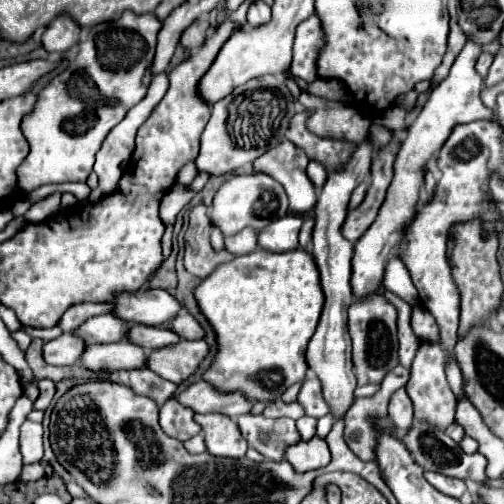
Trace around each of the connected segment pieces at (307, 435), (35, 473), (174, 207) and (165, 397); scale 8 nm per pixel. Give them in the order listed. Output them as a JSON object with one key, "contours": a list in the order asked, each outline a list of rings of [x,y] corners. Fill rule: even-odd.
{"contours":[[[[302,416],[300,420],[296,420],[296,428],[298,428],[302,440],[310,440],[316,434],[316,418]]],[[[26,464],[26,466],[22,468],[20,480],[22,480],[22,482],[32,482],[32,480],[40,480],[40,478],[44,478],[44,476],[46,476],[46,474],[44,474],[42,464]]],[[[174,186],[170,192],[164,194],[162,202],[160,202],[160,220],[164,222],[164,226],[174,224],[176,214],[192,200],[194,192],[188,190],[188,186]]],[[[136,368],[136,370],[130,370],[130,372],[140,372],[140,374],[130,374],[130,388],[136,394],[152,398],[160,406],[164,402],[168,402],[176,394],[176,390],[178,390],[178,384],[160,378],[158,374],[154,374],[148,368]]]]}

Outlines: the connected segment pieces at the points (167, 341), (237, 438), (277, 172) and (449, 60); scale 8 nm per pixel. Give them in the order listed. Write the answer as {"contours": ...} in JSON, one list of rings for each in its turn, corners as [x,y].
{"contours":[[[[136,324],[134,328],[130,328],[130,342],[146,348],[146,352],[178,344],[180,340],[182,340],[182,336],[178,336],[174,330],[164,328],[164,326]]],[[[194,414],[194,420],[202,426],[206,448],[214,456],[242,458],[248,450],[244,436],[238,432],[238,424],[222,414]]],[[[284,140],[256,158],[252,162],[252,172],[262,172],[280,182],[290,198],[290,208],[296,212],[308,212],[316,204],[316,190],[306,176],[306,166],[306,156],[302,156],[290,140]]],[[[452,14],[452,18],[450,18],[450,36],[448,36],[448,50],[446,50],[446,56],[444,56],[444,60],[442,60],[442,64],[438,66],[438,72],[434,74],[434,86],[440,82],[440,80],[444,80],[446,76],[448,76],[448,72],[450,72],[450,66],[454,64],[454,60],[456,60],[456,56],[460,54],[460,50],[462,50],[462,46],[466,44],[466,34],[462,32],[462,28],[458,26],[458,20],[456,20],[456,16]]]]}

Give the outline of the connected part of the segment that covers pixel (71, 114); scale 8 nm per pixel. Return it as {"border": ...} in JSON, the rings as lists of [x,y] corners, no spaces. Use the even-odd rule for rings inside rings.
{"border":[[[124,12],[124,16],[114,22],[104,22],[90,28],[88,38],[78,44],[78,52],[70,66],[38,94],[34,112],[22,122],[22,132],[30,144],[30,154],[18,168],[18,186],[22,192],[32,192],[44,184],[86,182],[88,174],[92,172],[94,154],[102,146],[106,134],[126,116],[134,104],[144,98],[150,86],[150,72],[146,72],[146,68],[150,68],[150,60],[154,60],[156,34],[160,28],[162,22],[154,14],[134,16],[132,12]]]}

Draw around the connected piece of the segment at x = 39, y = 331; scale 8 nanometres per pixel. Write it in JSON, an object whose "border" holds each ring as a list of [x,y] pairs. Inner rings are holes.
{"border":[[[26,326],[26,334],[30,334],[32,338],[42,338],[44,342],[52,340],[52,338],[58,338],[62,334],[60,326],[54,326],[54,328],[32,328],[32,326]]]}

